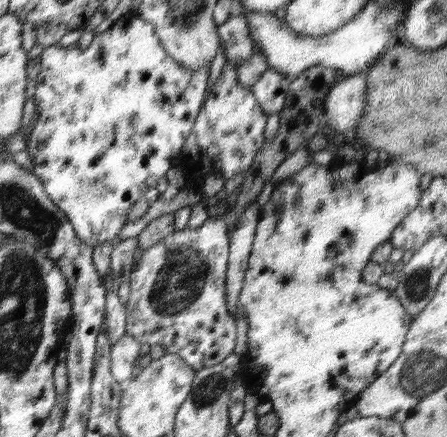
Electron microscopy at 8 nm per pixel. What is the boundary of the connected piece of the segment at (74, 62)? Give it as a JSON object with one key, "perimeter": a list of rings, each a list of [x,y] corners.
{"perimeter":[[[129,17],[131,21],[125,23],[123,27],[119,27],[118,21],[105,32],[96,34],[91,44],[81,50],[78,43],[69,47],[61,47],[58,44],[44,48],[40,58],[40,75],[34,87],[34,103],[37,110],[37,119],[31,138],[26,143],[26,150],[29,157],[33,159],[33,174],[35,174],[42,183],[43,190],[51,199],[51,202],[63,212],[69,224],[73,227],[77,238],[83,243],[94,248],[96,245],[105,242],[116,244],[120,240],[123,227],[130,221],[130,211],[135,201],[139,201],[143,197],[143,191],[147,191],[149,187],[155,188],[157,181],[161,179],[161,175],[165,175],[171,165],[173,159],[179,155],[191,127],[193,121],[203,105],[203,97],[205,97],[205,89],[207,89],[207,80],[209,77],[209,67],[200,67],[197,71],[193,71],[188,67],[184,67],[172,56],[167,55],[165,48],[162,46],[160,39],[154,30],[154,25],[144,20],[142,17]]]}

